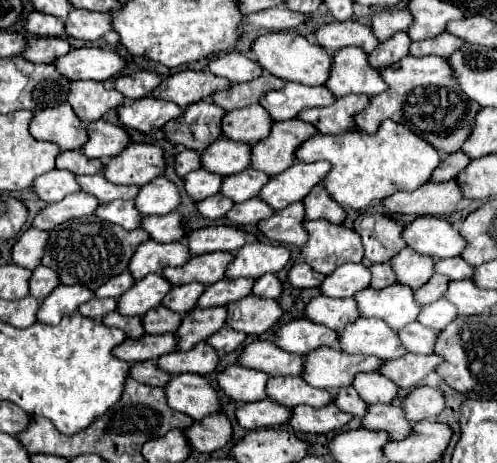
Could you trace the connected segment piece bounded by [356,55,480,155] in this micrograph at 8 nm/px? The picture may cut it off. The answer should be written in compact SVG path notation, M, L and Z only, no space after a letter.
M408 55L400 63L382 69L382 77L388 83L388 91L372 97L368 109L356 115L356 125L362 131L374 133L384 119L392 119L418 135L426 135L426 141L446 155L462 149L464 139L468 139L468 135L472 133L472 119L476 117L476 111L480 111L480 105L476 101L470 101L464 91L460 91L448 59L418 59Z

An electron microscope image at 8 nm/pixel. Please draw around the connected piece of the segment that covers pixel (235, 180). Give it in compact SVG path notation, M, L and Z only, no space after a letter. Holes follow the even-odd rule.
M246 169L242 173L230 175L224 179L222 183L222 195L230 195L230 199L234 199L236 203L254 199L260 195L262 187L270 181L270 177L258 169ZM236 195L236 197L232 197Z

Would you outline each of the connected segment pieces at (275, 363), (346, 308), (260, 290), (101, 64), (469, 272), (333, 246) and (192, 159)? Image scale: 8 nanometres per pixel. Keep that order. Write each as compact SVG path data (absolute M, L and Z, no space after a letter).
M252 341L244 347L240 365L260 369L268 375L302 375L304 357L288 353L272 341Z
M326 295L314 297L306 307L306 319L326 325L334 331L340 331L340 327L346 327L352 323L352 319L358 319L358 309L354 299L332 299Z
M268 273L268 275L260 277L260 279L256 279L252 293L256 297L264 297L264 299L278 299L282 295L282 283L280 283L280 279L276 275Z
M82 47L82 49L72 49L68 55L56 59L54 65L70 81L78 79L108 81L116 79L122 73L122 69L128 65L128 61L112 49Z
M450 257L450 259L436 261L436 273L446 275L450 279L472 279L474 267L464 263L462 257Z
M318 219L318 221L306 221L304 227L308 229L310 239L308 239L306 247L302 247L302 255L304 255L306 263L312 269L316 269L318 273L330 275L336 267L340 267L340 265L344 265L348 261L352 261L352 263L362 261L364 247L362 247L360 235L354 229L350 229L346 225L334 225L330 221L322 221L322 219Z
M184 149L180 155L176 155L176 173L180 177L186 177L186 173L200 169L200 151Z

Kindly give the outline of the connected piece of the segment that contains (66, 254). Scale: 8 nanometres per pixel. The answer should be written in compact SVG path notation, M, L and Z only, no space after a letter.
M88 215L84 219L70 219L60 227L50 231L50 241L42 259L42 265L52 267L64 285L84 285L92 291L106 283L110 277L120 275L128 269L134 251L140 243L148 241L150 235L144 229L126 231L124 227L116 227L114 223L104 223L96 215Z

